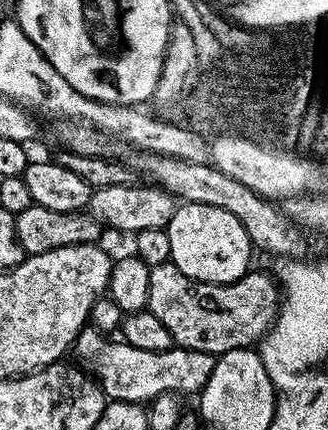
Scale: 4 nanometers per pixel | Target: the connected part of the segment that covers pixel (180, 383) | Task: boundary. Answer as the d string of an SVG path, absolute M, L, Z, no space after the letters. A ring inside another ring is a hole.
M92 326L82 328L77 341L73 343L71 356L74 356L72 359L100 384L101 391L109 400L122 400L132 404L145 404L159 394L168 392L200 393L207 378L211 378L211 370L215 370L217 361L214 353L176 346L162 352L139 350L139 346L126 344L120 338L107 338L106 333L98 332Z

